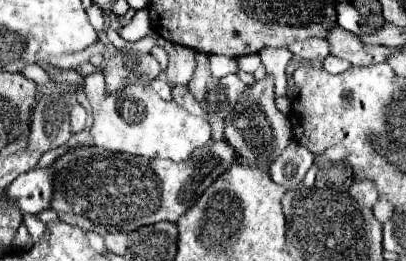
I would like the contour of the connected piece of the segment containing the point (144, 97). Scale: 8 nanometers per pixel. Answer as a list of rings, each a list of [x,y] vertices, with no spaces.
[[[129,85],[123,91],[107,95],[99,115],[91,125],[93,145],[107,151],[141,155],[147,159],[185,161],[197,147],[211,139],[211,127],[205,119],[189,115],[175,101],[161,99],[149,85]]]

